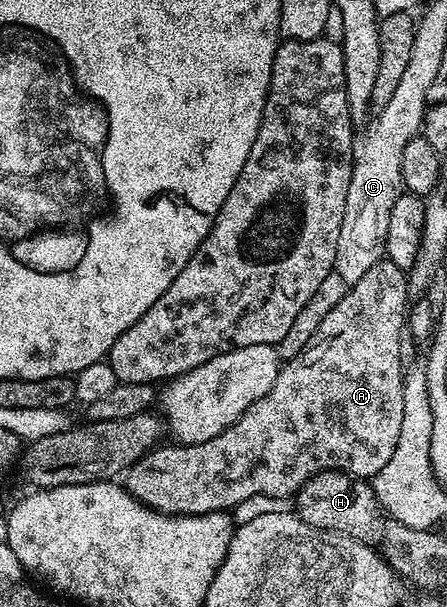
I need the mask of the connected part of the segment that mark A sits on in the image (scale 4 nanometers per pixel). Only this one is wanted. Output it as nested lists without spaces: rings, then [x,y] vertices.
[[[382,260],[372,265],[360,277],[358,283],[350,285],[346,289],[343,300],[339,300],[339,304],[335,304],[335,308],[331,308],[331,312],[327,312],[323,324],[319,324],[319,332],[315,332],[315,336],[311,336],[307,348],[303,348],[303,352],[299,352],[299,356],[288,359],[282,365],[281,370],[277,373],[275,384],[271,384],[271,392],[267,392],[267,396],[255,400],[255,404],[251,404],[251,408],[247,408],[247,412],[243,412],[243,416],[239,416],[239,420],[235,420],[235,424],[231,424],[231,428],[227,428],[211,440],[203,440],[203,444],[195,444],[194,446],[180,444],[165,446],[166,444],[161,444],[150,450],[134,466],[125,471],[123,475],[125,489],[135,495],[144,506],[150,506],[158,514],[210,514],[216,510],[232,511],[234,506],[243,504],[243,500],[251,500],[251,496],[288,499],[288,494],[289,497],[296,495],[308,478],[324,470],[341,470],[344,474],[351,474],[355,478],[372,480],[379,472],[379,468],[383,468],[383,464],[387,464],[387,460],[391,460],[391,455],[395,452],[395,444],[399,440],[399,428],[403,425],[405,376],[399,360],[399,338],[400,333],[407,328],[407,311],[410,305],[411,293],[406,271],[399,269],[394,262],[388,260]]]

